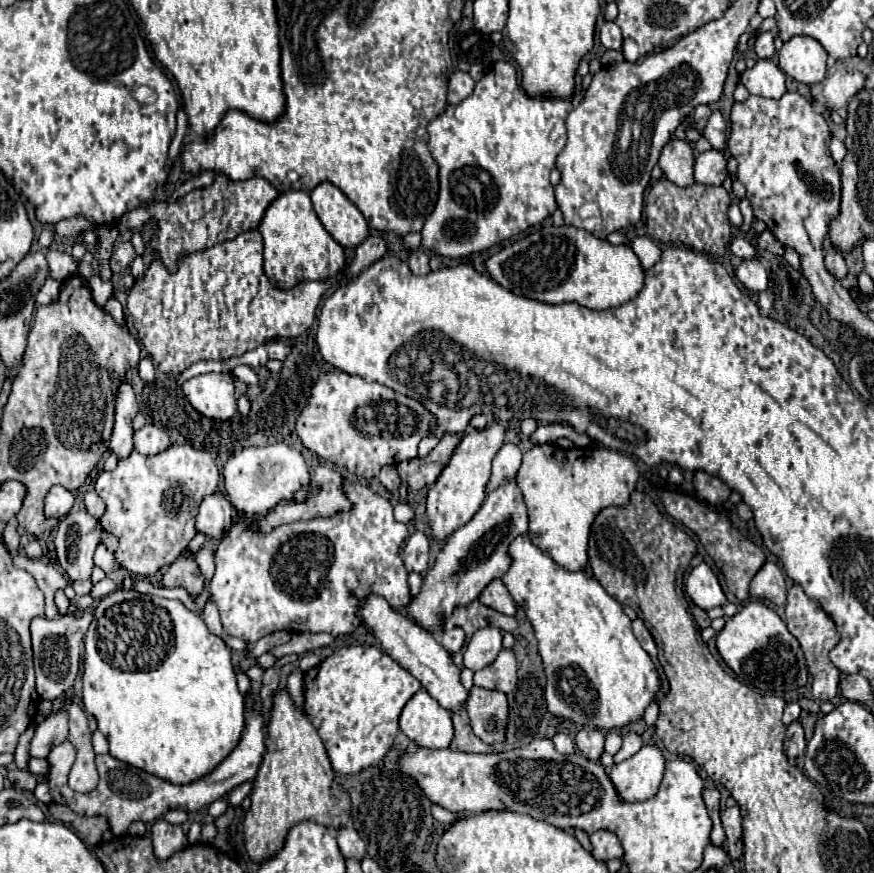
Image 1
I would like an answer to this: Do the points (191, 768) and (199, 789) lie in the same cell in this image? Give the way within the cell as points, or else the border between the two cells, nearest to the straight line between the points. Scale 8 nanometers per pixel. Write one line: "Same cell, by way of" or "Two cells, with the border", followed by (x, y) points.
Two cells, with the border (152, 774), (158, 776), (158, 778), (168, 780), (172, 784), (189, 784), (209, 774), (229, 755)

